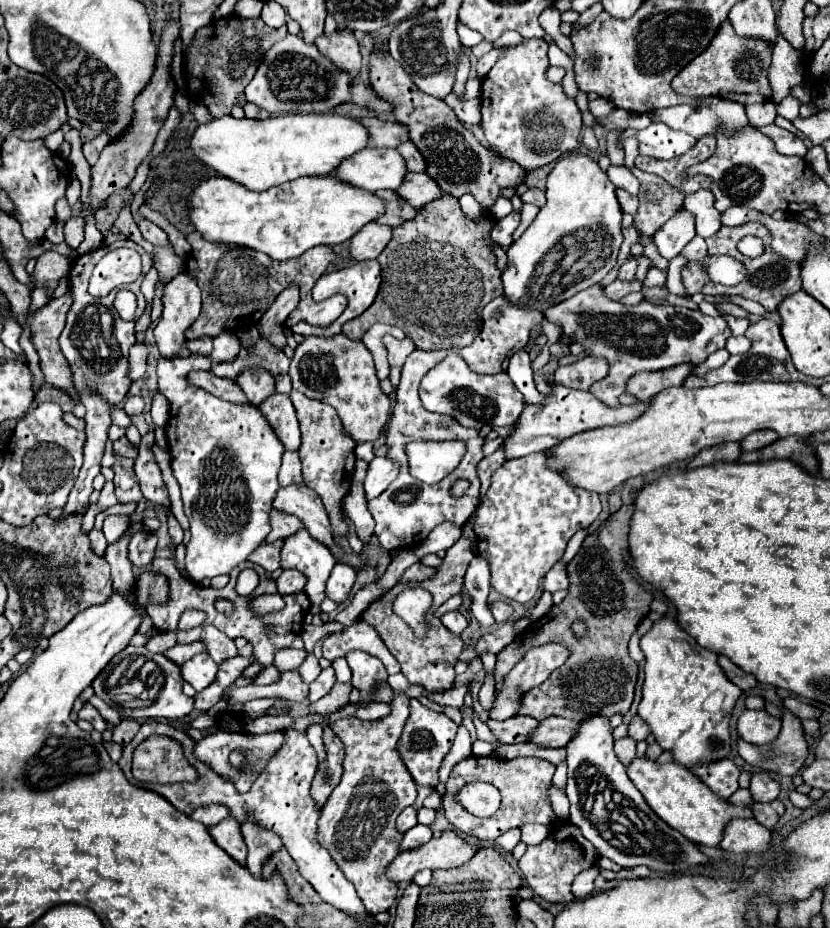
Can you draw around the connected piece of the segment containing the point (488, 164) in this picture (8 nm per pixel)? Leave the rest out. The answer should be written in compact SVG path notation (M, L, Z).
M372 51L370 81L372 89L388 99L388 103L392 103L394 119L408 127L410 141L426 159L426 173L438 183L444 193L456 199L460 199L464 193L470 193L478 203L490 209L502 189L514 189L524 181L526 173L518 163L492 155L492 151L488 151L488 147L482 145L476 135L458 121L456 113L444 101L432 95L424 95L410 81L400 63L396 63L388 53L378 55L376 51Z

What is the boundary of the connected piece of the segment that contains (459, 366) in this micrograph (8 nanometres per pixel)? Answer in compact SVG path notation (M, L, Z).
M448 355L442 363L424 375L420 383L420 401L426 411L450 415L464 427L472 429L514 423L518 419L518 411L524 407L524 395L516 389L508 373L478 375L468 369L460 355Z

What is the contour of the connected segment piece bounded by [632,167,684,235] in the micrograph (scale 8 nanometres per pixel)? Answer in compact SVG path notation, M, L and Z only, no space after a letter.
M634 167L632 173L640 181L640 207L634 225L646 235L654 235L676 213L676 209L682 207L684 193L654 173L640 171L638 167Z

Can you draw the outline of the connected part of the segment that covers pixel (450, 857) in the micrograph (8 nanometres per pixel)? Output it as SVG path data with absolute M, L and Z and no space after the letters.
M444 831L440 839L430 839L418 849L400 851L398 857L386 867L388 879L394 883L412 881L420 869L452 869L468 859L478 851L478 847L466 843L458 833Z

